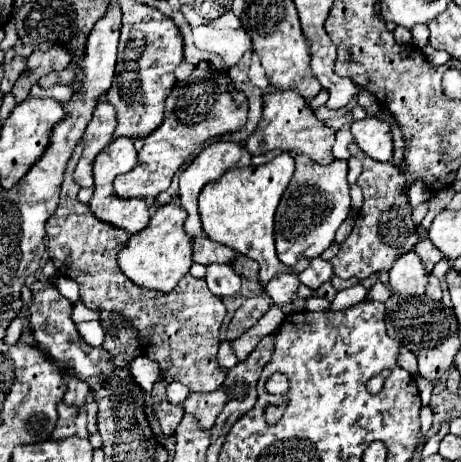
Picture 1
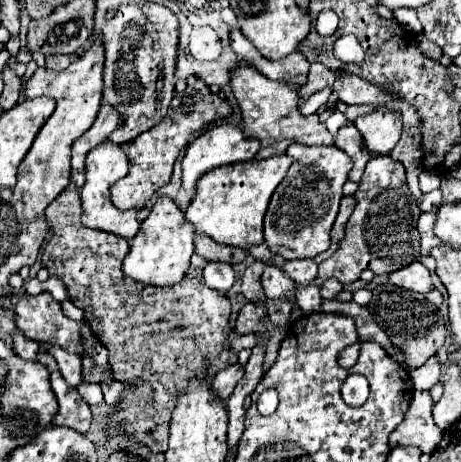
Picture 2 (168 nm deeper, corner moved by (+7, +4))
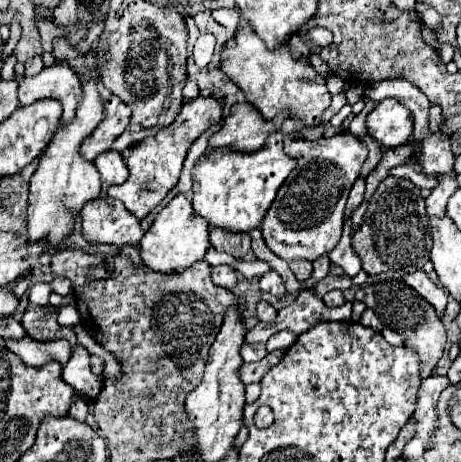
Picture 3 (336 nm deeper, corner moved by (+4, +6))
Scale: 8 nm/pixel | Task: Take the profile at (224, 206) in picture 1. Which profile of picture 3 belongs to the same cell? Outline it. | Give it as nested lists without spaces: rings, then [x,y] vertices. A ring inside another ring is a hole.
[[[282,132],[268,138],[264,150],[252,154],[236,154],[230,150],[214,150],[198,160],[194,166],[192,208],[198,216],[208,220],[214,228],[230,232],[250,232],[258,228],[288,174],[296,168],[296,160],[282,150]]]

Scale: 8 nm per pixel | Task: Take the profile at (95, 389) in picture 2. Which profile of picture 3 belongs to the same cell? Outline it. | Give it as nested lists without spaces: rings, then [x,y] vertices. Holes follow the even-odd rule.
[[[80,344],[74,346],[72,358],[66,364],[62,376],[80,396],[84,396],[88,400],[94,400],[102,390],[100,376],[90,372],[90,352]]]

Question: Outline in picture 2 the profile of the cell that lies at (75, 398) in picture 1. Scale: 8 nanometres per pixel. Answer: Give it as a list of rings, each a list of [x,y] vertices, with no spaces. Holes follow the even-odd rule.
[[[41,344],[41,350],[49,352],[55,358],[55,362],[59,364],[59,370],[61,370],[61,374],[69,386],[77,388],[83,382],[81,380],[81,356],[71,354],[71,352],[67,352],[55,344]]]

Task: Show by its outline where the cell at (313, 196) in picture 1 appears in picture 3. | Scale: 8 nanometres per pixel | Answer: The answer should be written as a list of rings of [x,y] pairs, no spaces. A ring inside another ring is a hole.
[[[348,132],[316,142],[300,140],[294,134],[284,138],[284,152],[298,160],[298,166],[280,186],[260,230],[266,246],[286,262],[304,258],[316,260],[328,254],[340,240],[344,224],[344,206],[354,180],[366,160],[366,146]]]

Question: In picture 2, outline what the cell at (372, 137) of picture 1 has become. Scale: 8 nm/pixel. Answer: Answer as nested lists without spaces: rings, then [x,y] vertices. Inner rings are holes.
[[[373,110],[355,120],[357,130],[363,134],[365,146],[379,154],[389,154],[401,138],[401,112],[399,110]]]

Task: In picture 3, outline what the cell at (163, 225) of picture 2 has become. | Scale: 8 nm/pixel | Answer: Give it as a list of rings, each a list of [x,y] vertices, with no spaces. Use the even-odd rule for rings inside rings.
[[[176,194],[156,216],[150,230],[140,240],[140,258],[142,264],[154,272],[176,272],[192,266],[194,262],[204,260],[208,250],[208,222],[194,214],[188,196]]]

